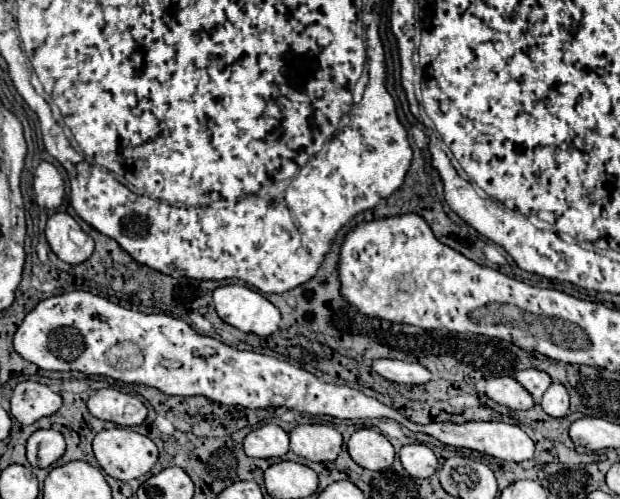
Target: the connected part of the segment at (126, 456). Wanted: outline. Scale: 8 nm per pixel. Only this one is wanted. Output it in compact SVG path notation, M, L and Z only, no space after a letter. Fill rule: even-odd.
M112 427L112 429L100 431L92 441L92 451L94 451L98 465L110 477L120 479L120 481L140 479L140 477L148 475L158 459L158 447L148 437L136 433L134 429L128 429L128 427Z

